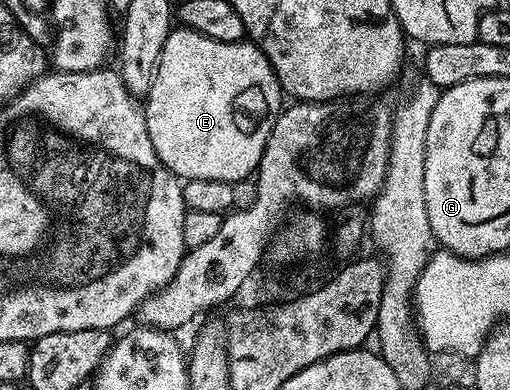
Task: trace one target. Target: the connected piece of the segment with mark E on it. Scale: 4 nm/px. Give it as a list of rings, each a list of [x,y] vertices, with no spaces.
[[[172,29],[159,54],[159,64],[151,78],[151,91],[145,96],[149,137],[157,157],[180,180],[239,185],[246,175],[256,174],[283,99],[285,92],[271,68],[271,62],[254,43],[219,43],[194,29]]]

